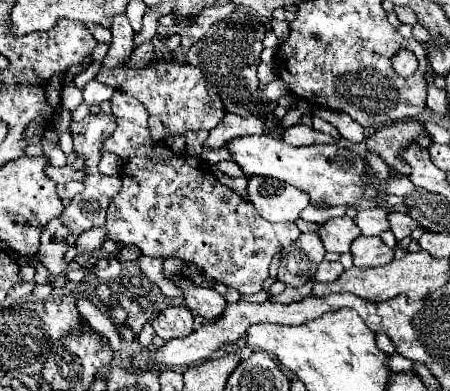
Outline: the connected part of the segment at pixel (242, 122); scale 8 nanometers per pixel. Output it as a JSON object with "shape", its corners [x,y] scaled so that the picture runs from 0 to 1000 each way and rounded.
{"shape":[[[504,289],[496,315],[487,315],[487,325],[469,330],[469,345],[456,366],[456,376],[473,376],[487,381],[496,376],[504,361],[522,355],[522,350],[540,350],[540,345],[576,345],[584,340],[584,304],[580,299],[531,299],[518,289]]]}

